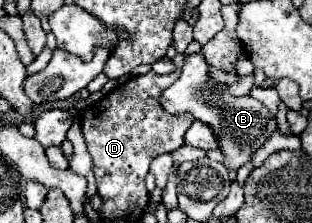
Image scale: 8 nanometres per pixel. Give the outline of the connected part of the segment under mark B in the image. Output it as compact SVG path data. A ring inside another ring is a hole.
M192 54L192 56L186 56L178 80L170 88L166 88L164 94L160 96L160 104L170 114L188 112L196 120L210 126L212 132L216 134L216 140L220 142L220 150L224 154L222 164L228 170L238 170L252 158L252 154L258 148L262 148L262 144L270 138L270 134L278 130L278 122L276 122L276 116L250 94L246 94L242 98L220 96L218 88L220 88L220 84L210 78L204 56Z

